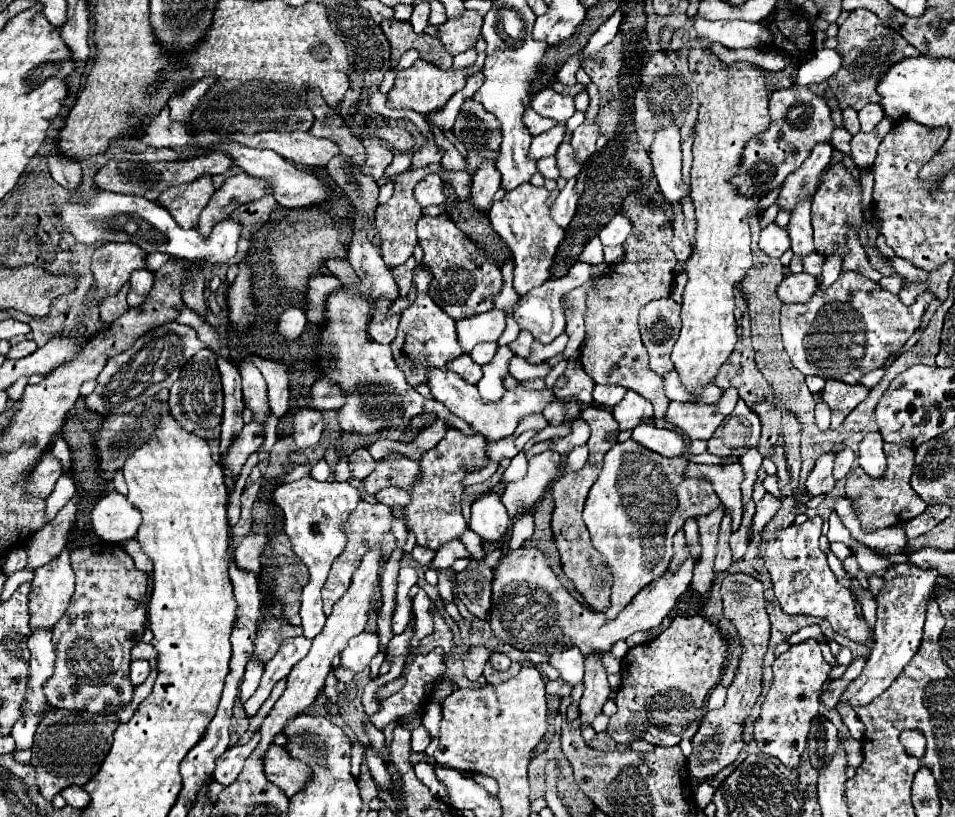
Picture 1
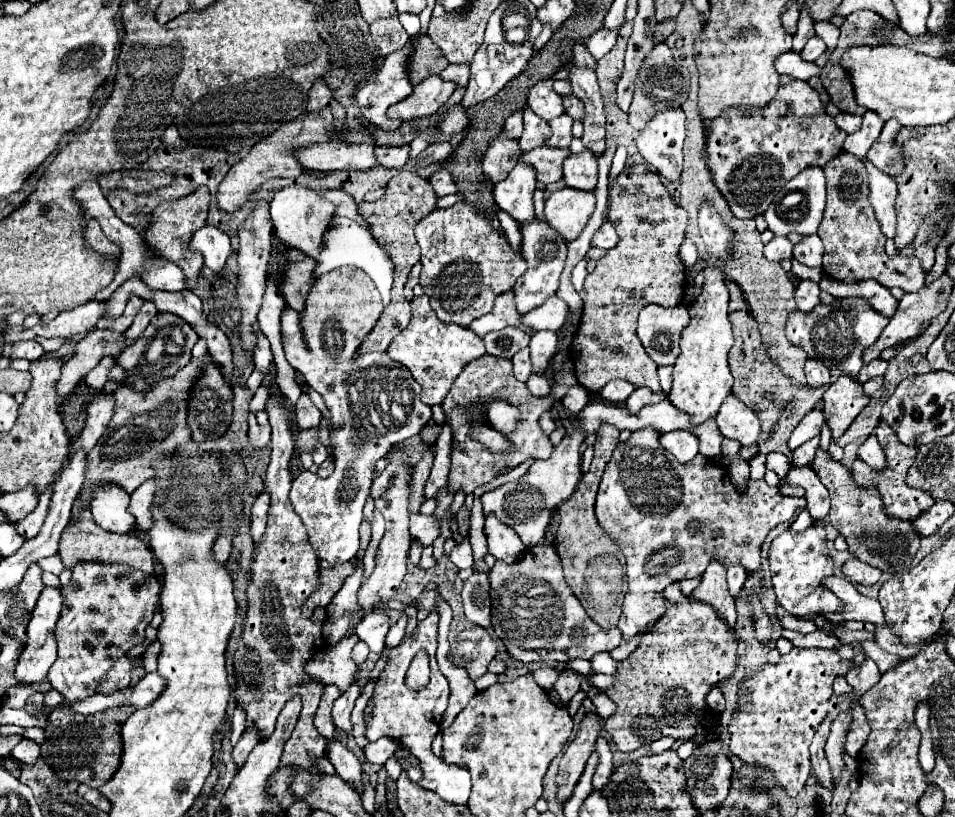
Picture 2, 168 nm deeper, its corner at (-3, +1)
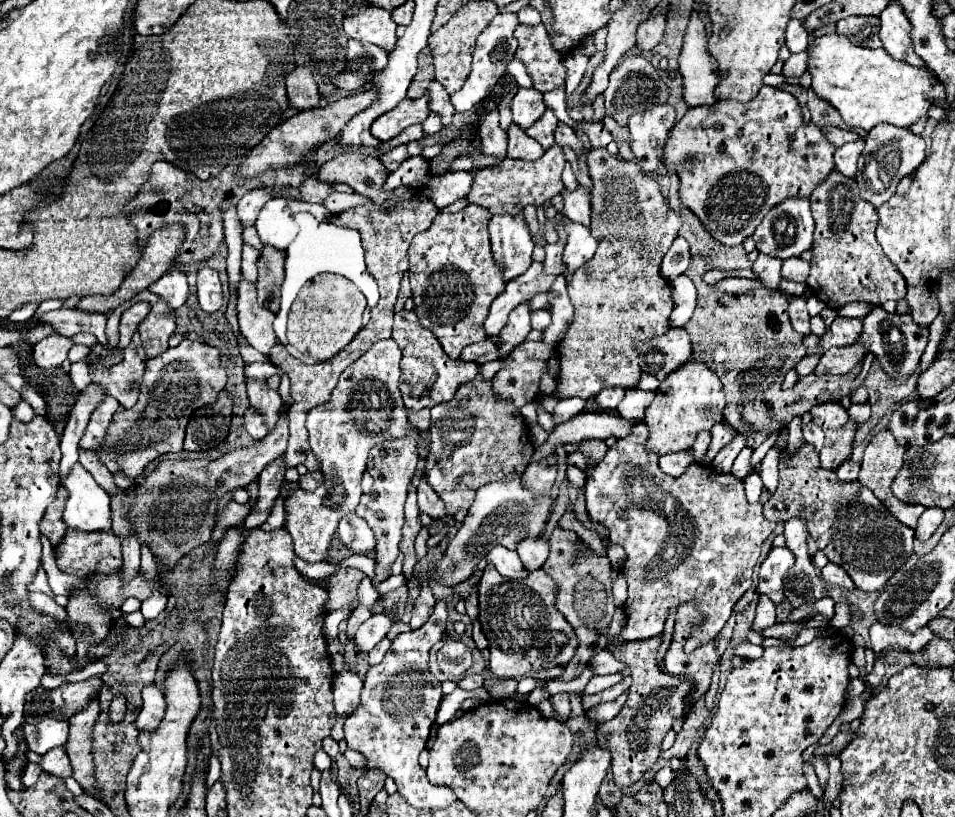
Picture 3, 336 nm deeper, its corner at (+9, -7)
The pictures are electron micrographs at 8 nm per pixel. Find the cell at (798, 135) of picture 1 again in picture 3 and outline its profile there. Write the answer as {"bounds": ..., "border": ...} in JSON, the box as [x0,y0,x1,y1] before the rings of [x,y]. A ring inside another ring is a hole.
{"bounds":[662,85,836,245],"border":[[[764,85],[760,93],[744,105],[738,101],[718,101],[718,105],[688,109],[668,135],[662,159],[678,171],[680,199],[700,217],[708,233],[724,245],[738,245],[754,233],[764,213],[776,203],[796,195],[810,197],[812,189],[834,169],[834,151],[836,147],[826,141],[816,125],[802,121],[800,105],[792,93]]]}

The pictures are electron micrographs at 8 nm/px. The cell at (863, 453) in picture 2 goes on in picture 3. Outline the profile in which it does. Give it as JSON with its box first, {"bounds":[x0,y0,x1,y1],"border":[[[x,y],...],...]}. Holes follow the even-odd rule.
{"bounds":[836,461,860,481],"border":[[[846,461],[840,469],[836,469],[836,473],[838,473],[838,479],[840,481],[856,481],[858,479],[858,473],[860,473],[860,463]]]}

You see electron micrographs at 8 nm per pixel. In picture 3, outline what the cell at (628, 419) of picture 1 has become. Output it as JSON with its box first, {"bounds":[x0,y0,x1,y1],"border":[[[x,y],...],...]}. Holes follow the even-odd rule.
{"bounds":[618,389,654,419],"border":[[[628,389],[626,397],[618,405],[618,413],[624,419],[644,419],[644,411],[652,401],[654,401],[654,391]]]}

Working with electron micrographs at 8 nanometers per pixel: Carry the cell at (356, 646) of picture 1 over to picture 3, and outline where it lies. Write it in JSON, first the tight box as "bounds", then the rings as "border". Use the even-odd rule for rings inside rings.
{"bounds":[354,615,392,653],"border":[[[372,615],[368,621],[364,621],[364,623],[358,627],[358,631],[356,631],[356,635],[354,635],[354,643],[358,645],[360,651],[370,653],[370,651],[374,649],[374,645],[376,645],[382,637],[386,637],[390,625],[392,625],[390,617],[386,617],[386,615]]]}

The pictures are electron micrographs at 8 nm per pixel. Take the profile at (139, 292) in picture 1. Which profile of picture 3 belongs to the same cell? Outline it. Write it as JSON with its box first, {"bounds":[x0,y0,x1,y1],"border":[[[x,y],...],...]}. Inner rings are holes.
{"bounds":[90,331,146,409],"border":[[[136,331],[132,337],[132,345],[128,345],[124,351],[122,361],[110,367],[98,367],[100,363],[90,365],[90,377],[92,383],[104,387],[108,395],[112,395],[122,407],[130,409],[136,405],[138,399],[138,387],[144,373],[146,355],[140,345],[140,333]]]}

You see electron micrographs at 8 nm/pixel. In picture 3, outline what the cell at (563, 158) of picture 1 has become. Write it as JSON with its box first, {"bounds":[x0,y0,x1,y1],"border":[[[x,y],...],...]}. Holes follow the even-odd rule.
{"bounds":[562,185,590,225],"border":[[[578,185],[576,189],[564,189],[562,193],[564,199],[564,215],[570,221],[590,225],[590,191],[584,185]]]}

